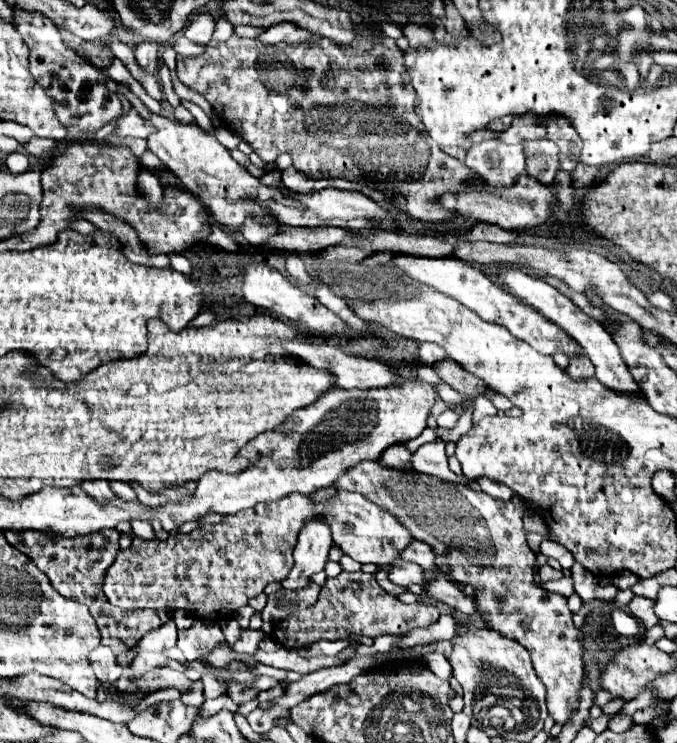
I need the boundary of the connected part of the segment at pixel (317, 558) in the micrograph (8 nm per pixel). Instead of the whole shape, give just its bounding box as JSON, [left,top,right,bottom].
[284,517,332,589]

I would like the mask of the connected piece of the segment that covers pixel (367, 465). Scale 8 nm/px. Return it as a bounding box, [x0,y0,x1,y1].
[334,461,582,725]

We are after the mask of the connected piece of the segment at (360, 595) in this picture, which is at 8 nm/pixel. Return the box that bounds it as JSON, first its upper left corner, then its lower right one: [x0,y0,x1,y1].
[279,571,440,649]

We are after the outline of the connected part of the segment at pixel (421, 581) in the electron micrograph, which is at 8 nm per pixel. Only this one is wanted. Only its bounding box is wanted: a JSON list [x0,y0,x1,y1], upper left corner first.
[388,559,428,587]

